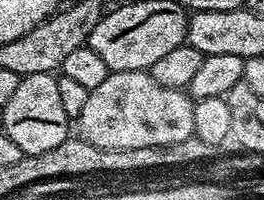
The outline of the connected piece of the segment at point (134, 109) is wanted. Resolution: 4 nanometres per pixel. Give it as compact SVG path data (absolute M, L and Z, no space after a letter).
M147 71L143 72L109 72L106 82L102 82L102 86L98 86L93 92L88 93L86 98L86 106L82 106L79 116L75 117L74 128L78 131L79 139L90 142L90 146L98 146L102 150L142 150L143 148L161 148L162 146L170 146L177 144L183 140L191 140L194 136L194 110L192 109L193 101L190 99L187 91L179 88L167 88L158 82L154 82L154 78Z

